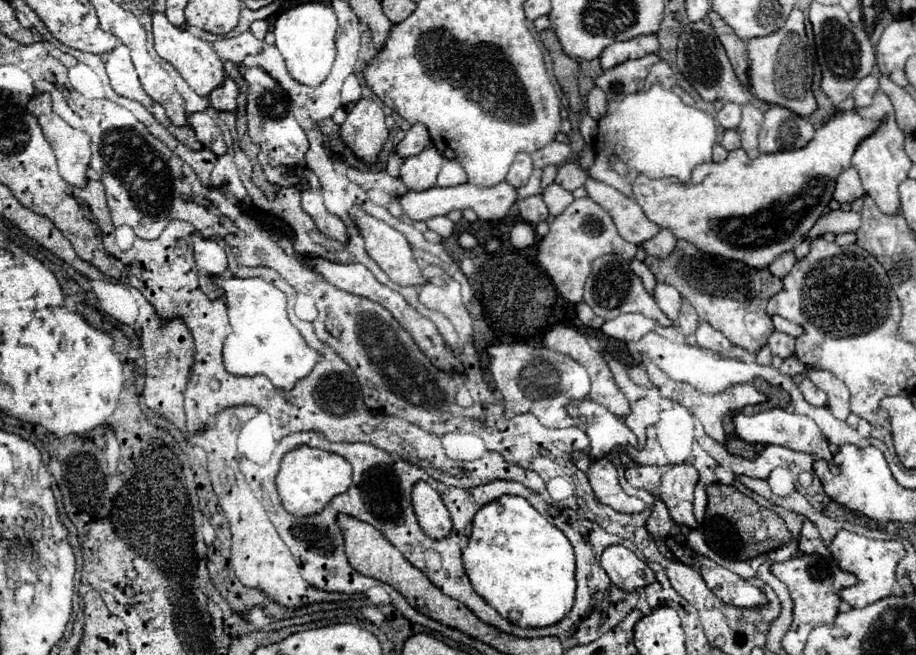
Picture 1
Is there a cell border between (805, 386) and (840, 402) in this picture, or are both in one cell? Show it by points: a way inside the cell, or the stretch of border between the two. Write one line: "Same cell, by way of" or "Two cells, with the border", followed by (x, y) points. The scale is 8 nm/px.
Two cells, with the border (806, 376), (816, 387), (819, 387), (826, 393), (827, 406)

